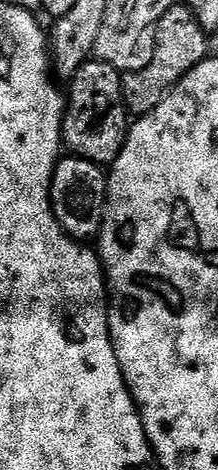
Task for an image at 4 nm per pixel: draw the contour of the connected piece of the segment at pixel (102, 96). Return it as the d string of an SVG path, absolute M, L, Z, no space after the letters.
M90 61L73 74L67 87L63 143L74 156L98 165L111 165L119 157L129 134L131 116L125 110L122 72L111 65Z

